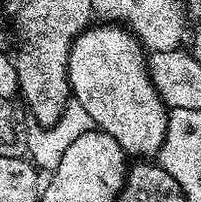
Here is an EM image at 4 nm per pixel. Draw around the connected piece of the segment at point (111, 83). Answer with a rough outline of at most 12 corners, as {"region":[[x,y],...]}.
{"region":[[94,23],[68,59],[73,100],[127,155],[161,151],[169,112],[144,46]]}

